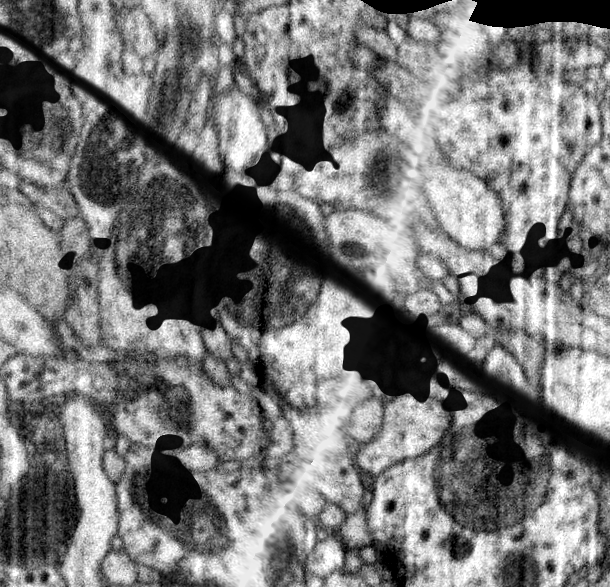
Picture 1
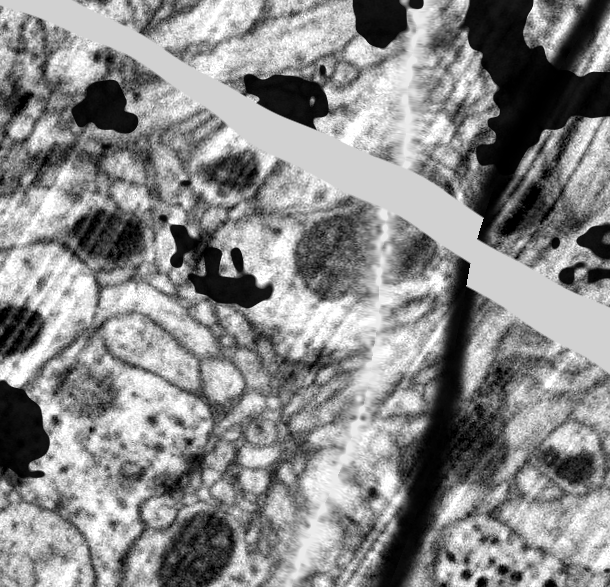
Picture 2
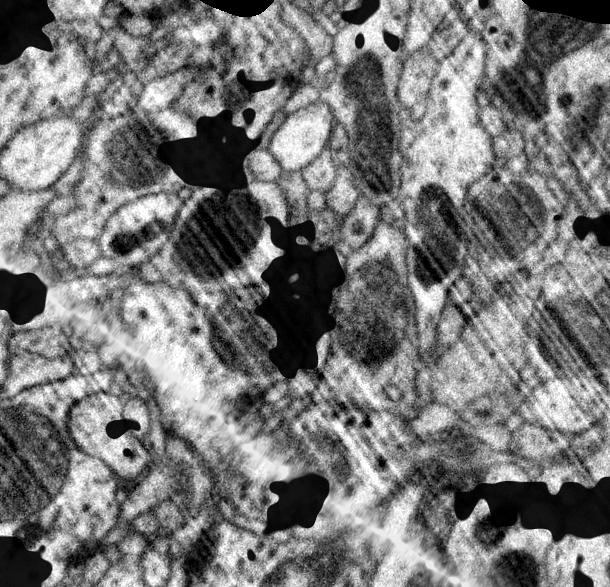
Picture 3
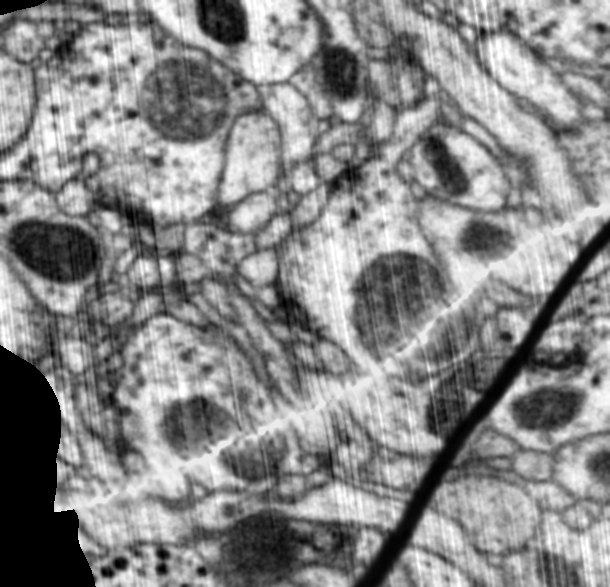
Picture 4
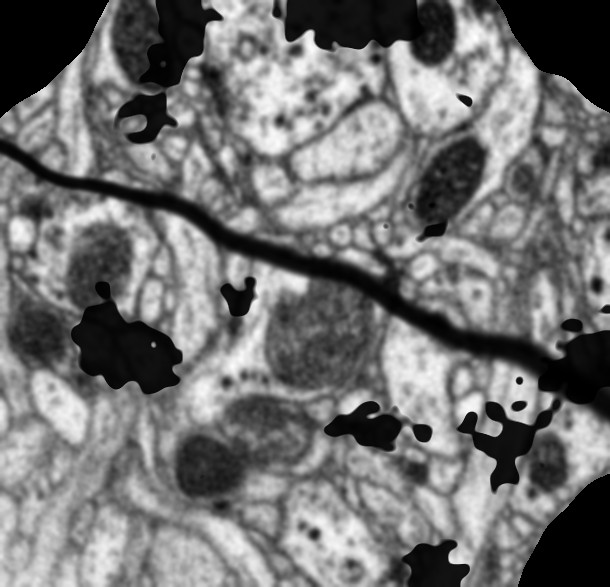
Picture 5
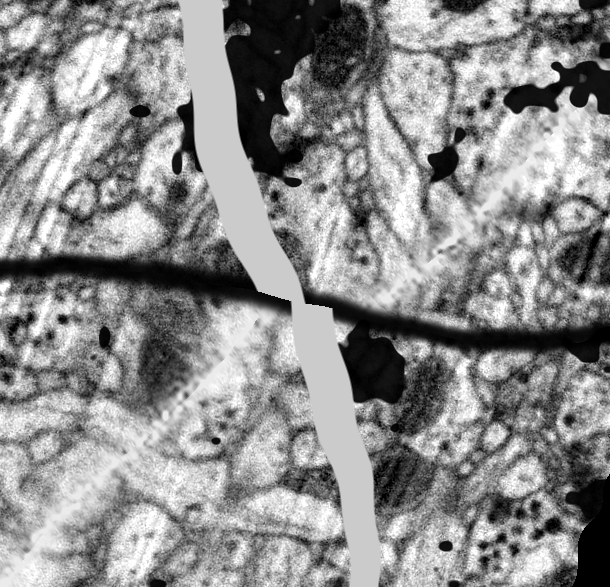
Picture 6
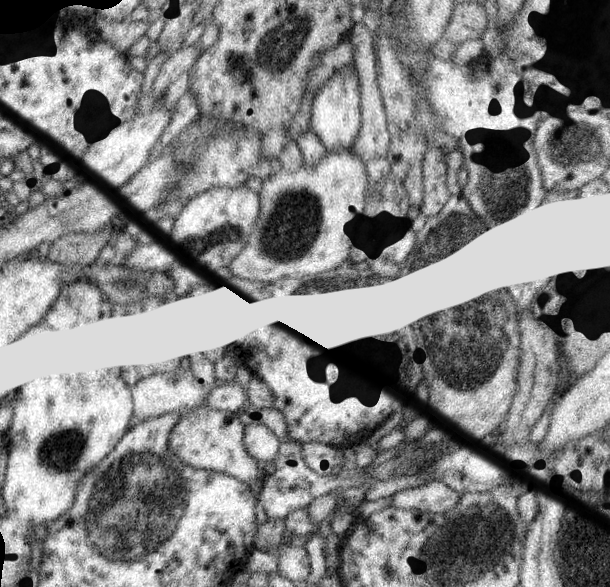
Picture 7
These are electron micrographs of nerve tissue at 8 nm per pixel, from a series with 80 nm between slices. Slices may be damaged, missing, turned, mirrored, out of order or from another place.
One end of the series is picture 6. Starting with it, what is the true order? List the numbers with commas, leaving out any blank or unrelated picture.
6, 5, 2, 4, 7, 1, 3

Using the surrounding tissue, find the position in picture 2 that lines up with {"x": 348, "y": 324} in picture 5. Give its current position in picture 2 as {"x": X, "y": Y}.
{"x": 337, "y": 240}

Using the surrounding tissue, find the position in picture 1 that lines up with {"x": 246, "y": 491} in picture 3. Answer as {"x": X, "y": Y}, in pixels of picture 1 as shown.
{"x": 260, "y": 439}

